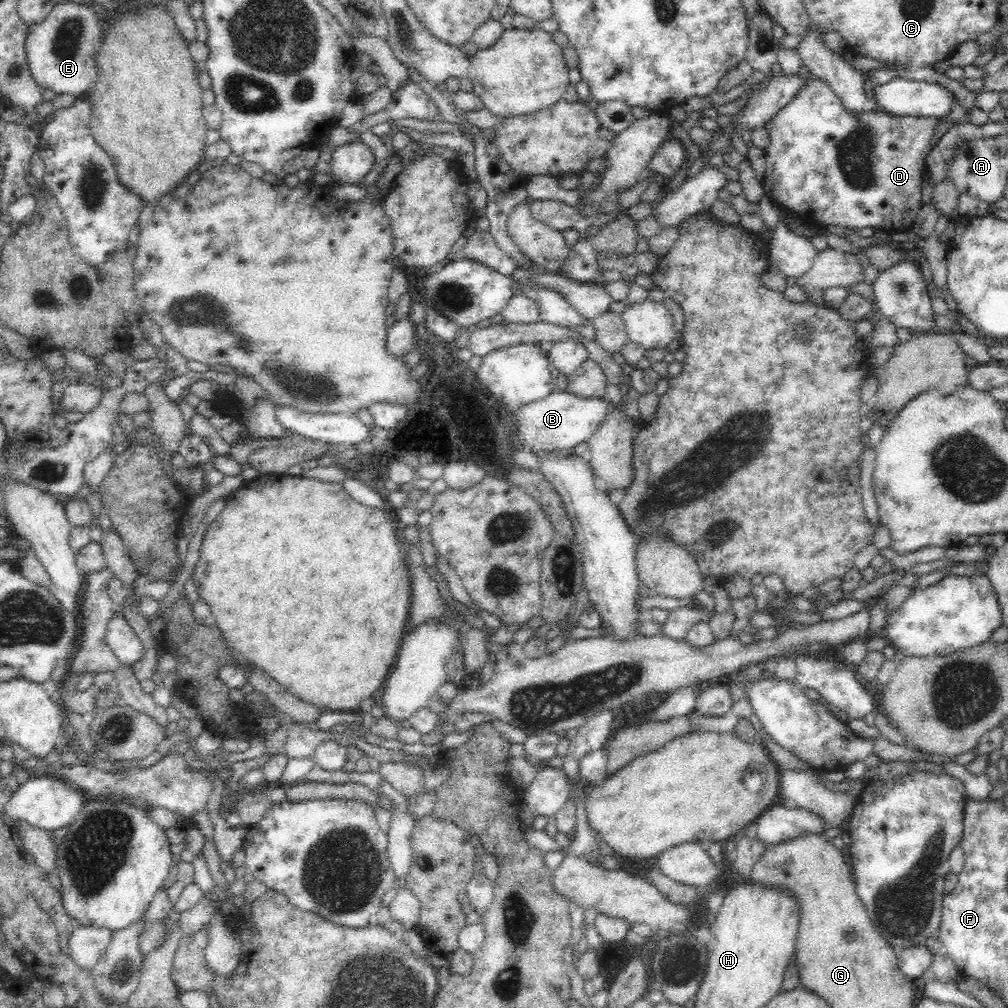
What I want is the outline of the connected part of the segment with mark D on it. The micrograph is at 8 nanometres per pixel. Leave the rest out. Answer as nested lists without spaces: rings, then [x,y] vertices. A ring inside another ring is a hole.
[[[808,76],[807,81],[797,90],[795,97],[792,97],[792,100],[786,106],[783,106],[774,114],[770,123],[764,126],[770,136],[770,144],[765,148],[765,174],[761,181],[766,197],[794,215],[798,223],[805,224],[815,231],[824,229],[826,226],[844,226],[855,230],[873,228],[874,230],[885,231],[888,234],[910,230],[917,212],[924,206],[922,204],[922,182],[924,181],[925,160],[928,156],[925,151],[929,147],[939,120],[934,116],[898,116],[886,111],[874,112],[870,109],[867,111],[866,118],[854,116],[844,108],[840,97],[820,77]]]

